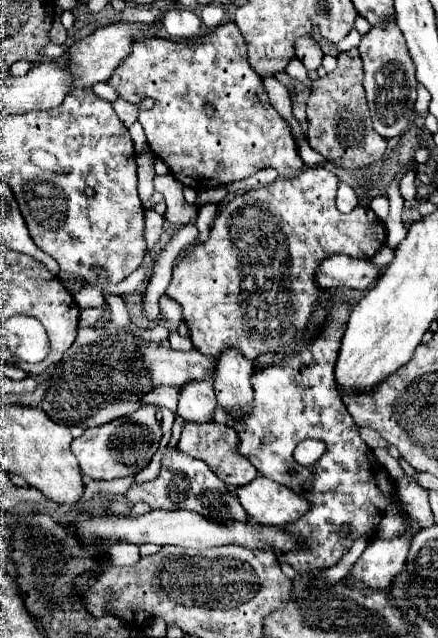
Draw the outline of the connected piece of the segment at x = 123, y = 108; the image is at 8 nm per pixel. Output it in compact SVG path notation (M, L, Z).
M117 99L117 101L113 101L113 109L115 109L117 117L121 119L121 123L123 123L125 127L129 127L129 125L133 125L133 123L137 121L139 105L133 105L133 103L125 101L125 99Z

